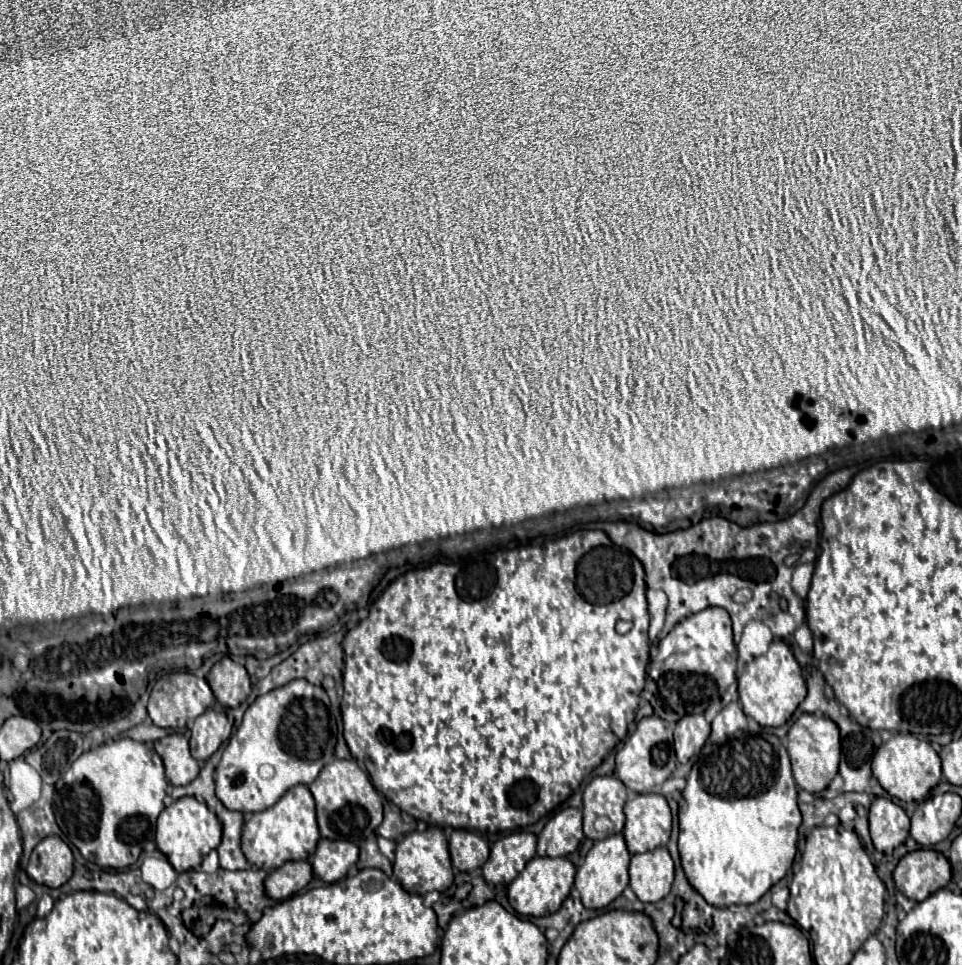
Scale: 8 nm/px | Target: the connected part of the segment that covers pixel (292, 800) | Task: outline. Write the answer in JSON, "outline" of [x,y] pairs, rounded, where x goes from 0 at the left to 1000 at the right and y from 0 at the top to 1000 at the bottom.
{"outline":[[[307,813],[302,816],[284,836],[263,842],[253,859],[253,886],[261,896],[267,896],[269,901],[288,901],[298,892],[309,890],[323,890],[330,874],[332,874],[332,859],[327,851],[327,830],[319,813]]]}

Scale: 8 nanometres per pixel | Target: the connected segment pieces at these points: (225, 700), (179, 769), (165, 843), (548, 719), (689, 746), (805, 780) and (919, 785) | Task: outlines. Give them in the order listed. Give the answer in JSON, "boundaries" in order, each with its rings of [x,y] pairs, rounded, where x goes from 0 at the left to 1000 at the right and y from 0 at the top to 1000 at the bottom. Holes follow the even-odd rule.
{"boundaries":[[[[232,681],[215,697],[215,708],[221,714],[223,724],[234,733],[248,733],[261,718],[261,706],[253,689]]],[[[180,760],[161,768],[161,778],[169,787],[178,813],[194,813],[207,801],[207,791],[196,780],[196,768],[190,762]]],[[[188,826],[167,840],[161,872],[184,905],[207,901],[211,888],[230,874],[230,851],[213,832],[207,832],[203,826]]],[[[600,550],[564,567],[525,569],[502,575],[498,581],[485,585],[452,583],[413,598],[388,625],[384,639],[365,652],[357,664],[359,718],[354,726],[354,739],[359,751],[357,762],[366,784],[379,793],[390,818],[396,824],[409,830],[417,840],[446,855],[490,859],[498,863],[519,863],[535,861],[556,853],[560,847],[583,834],[594,824],[594,820],[600,818],[604,809],[641,772],[643,766],[635,758],[635,741],[631,731],[664,731],[675,685],[675,633],[669,598],[666,582],[662,578],[658,581],[658,575],[650,567],[639,565],[627,550]],[[614,552],[621,552],[616,559],[619,567],[614,567],[614,556],[610,556]],[[643,641],[656,641],[658,652],[650,658],[643,658],[639,654],[639,646]]],[[[712,741],[702,753],[702,780],[706,791],[714,791],[722,780],[729,778],[735,764],[739,762],[739,751],[731,741]]],[[[835,739],[818,760],[818,778],[824,791],[824,805],[828,813],[841,822],[853,822],[871,802],[874,785],[874,764],[864,745]]],[[[932,760],[914,774],[905,791],[905,799],[907,805],[914,809],[914,813],[926,826],[932,826],[937,830],[957,830],[968,822],[968,818],[978,807],[978,787],[974,778],[968,774],[968,770],[954,766],[950,761]]]]}

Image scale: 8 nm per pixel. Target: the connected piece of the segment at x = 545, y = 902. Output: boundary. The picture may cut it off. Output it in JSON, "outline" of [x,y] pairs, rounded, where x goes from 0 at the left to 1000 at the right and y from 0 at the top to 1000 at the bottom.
{"outline":[[[554,888],[548,898],[537,907],[537,911],[529,917],[529,938],[540,946],[548,950],[562,950],[577,946],[583,936],[591,930],[594,919],[598,913],[598,896],[587,888]]]}

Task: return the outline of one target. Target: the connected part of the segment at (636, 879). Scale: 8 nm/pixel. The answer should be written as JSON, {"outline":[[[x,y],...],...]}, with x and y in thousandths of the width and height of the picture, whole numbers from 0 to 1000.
{"outline":[[[693,878],[673,882],[673,886],[658,886],[654,896],[654,917],[664,934],[683,936],[695,927],[702,911],[702,896]]]}

